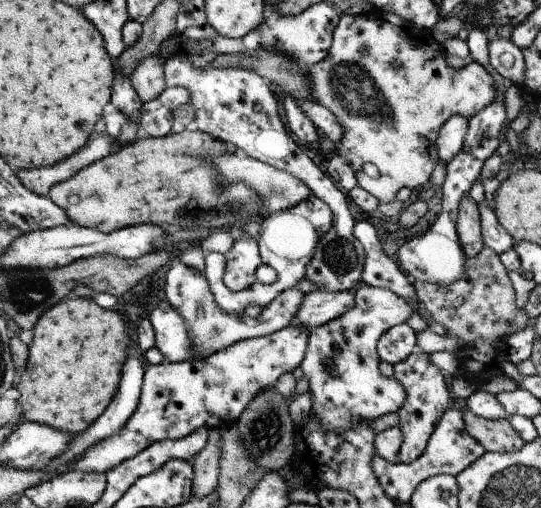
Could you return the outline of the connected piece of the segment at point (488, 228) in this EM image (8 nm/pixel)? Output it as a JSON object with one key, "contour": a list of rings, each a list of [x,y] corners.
{"contour":[[[481,201],[477,207],[479,207],[479,219],[481,222],[484,245],[489,246],[498,254],[513,248],[513,243],[516,241],[513,241],[511,235],[499,225],[494,209],[489,207],[487,201]]]}

